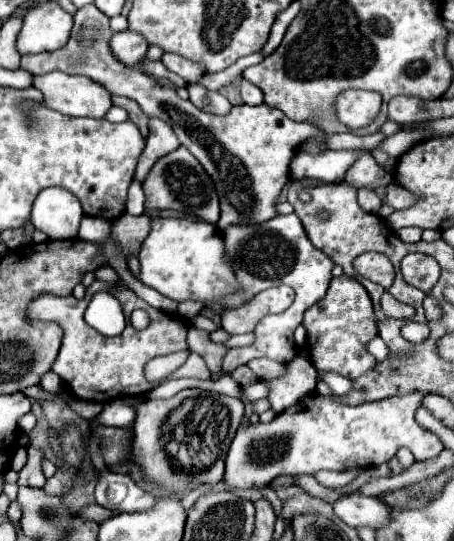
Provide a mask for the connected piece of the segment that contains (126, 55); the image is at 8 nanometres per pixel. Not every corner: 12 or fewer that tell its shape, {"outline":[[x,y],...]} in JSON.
{"outline":[[128,29],[110,39],[112,55],[126,67],[140,63],[148,43]]}

